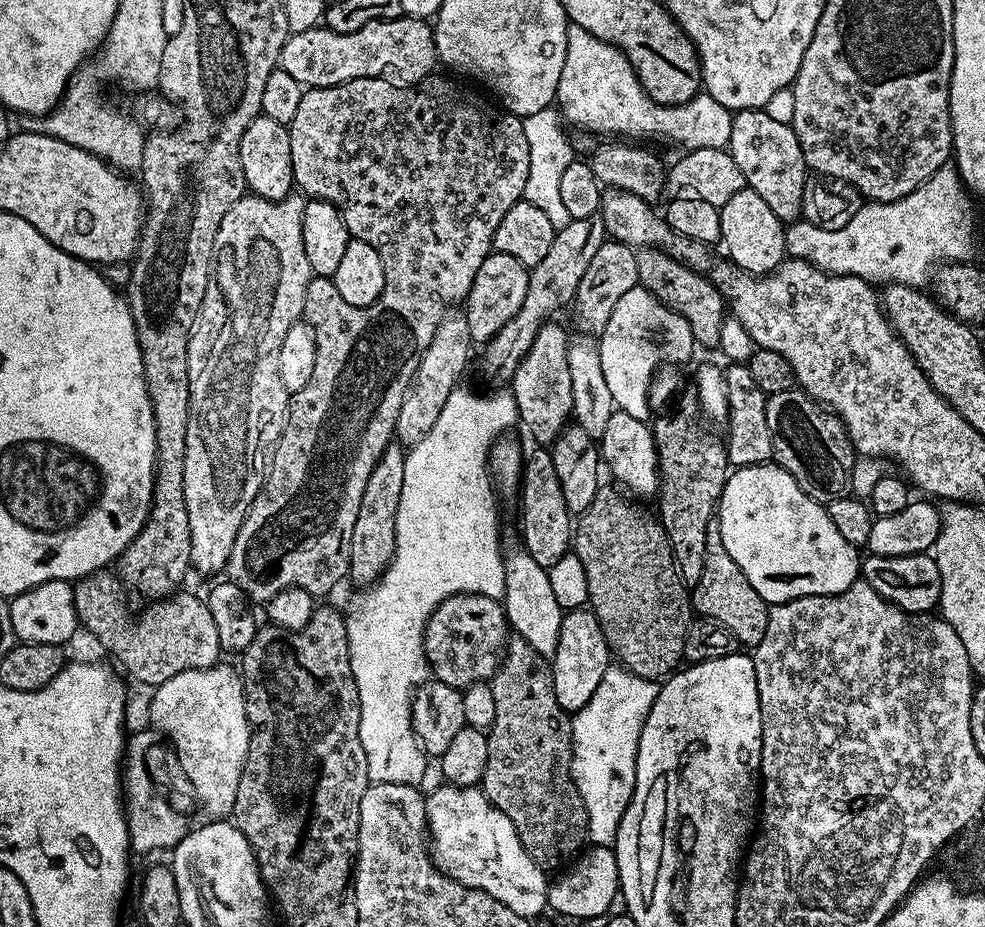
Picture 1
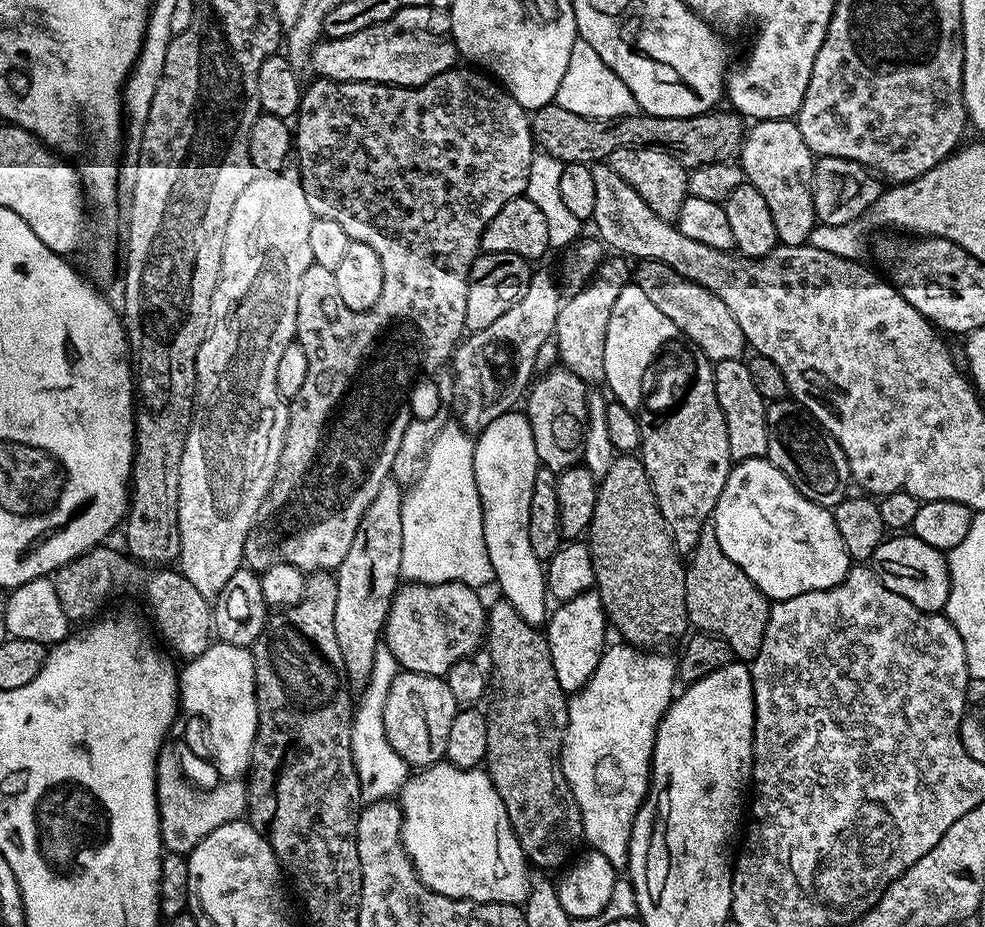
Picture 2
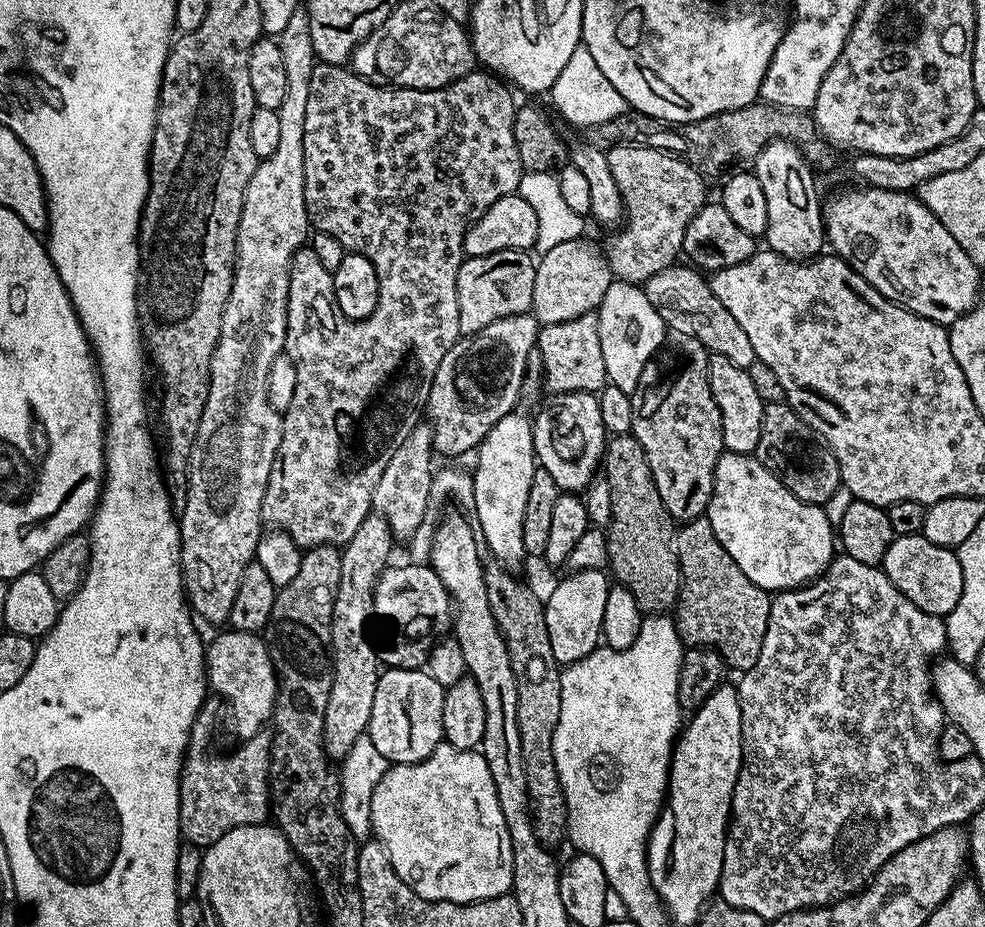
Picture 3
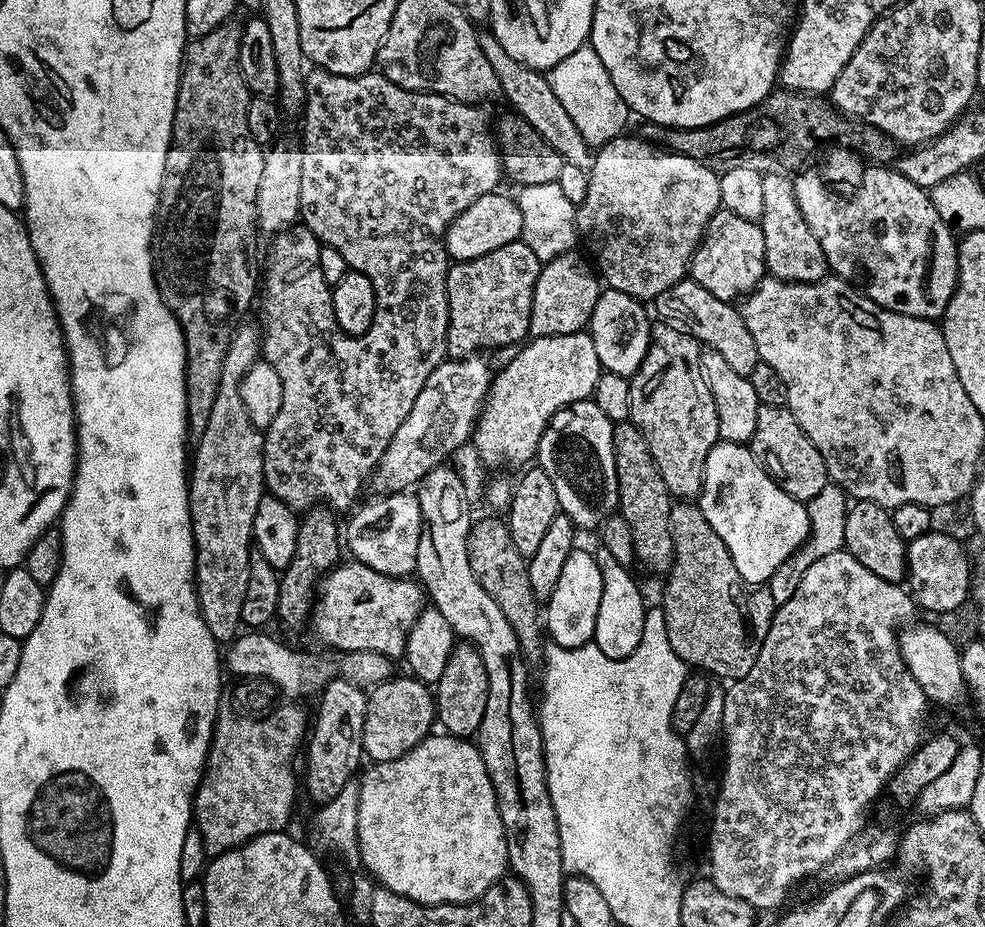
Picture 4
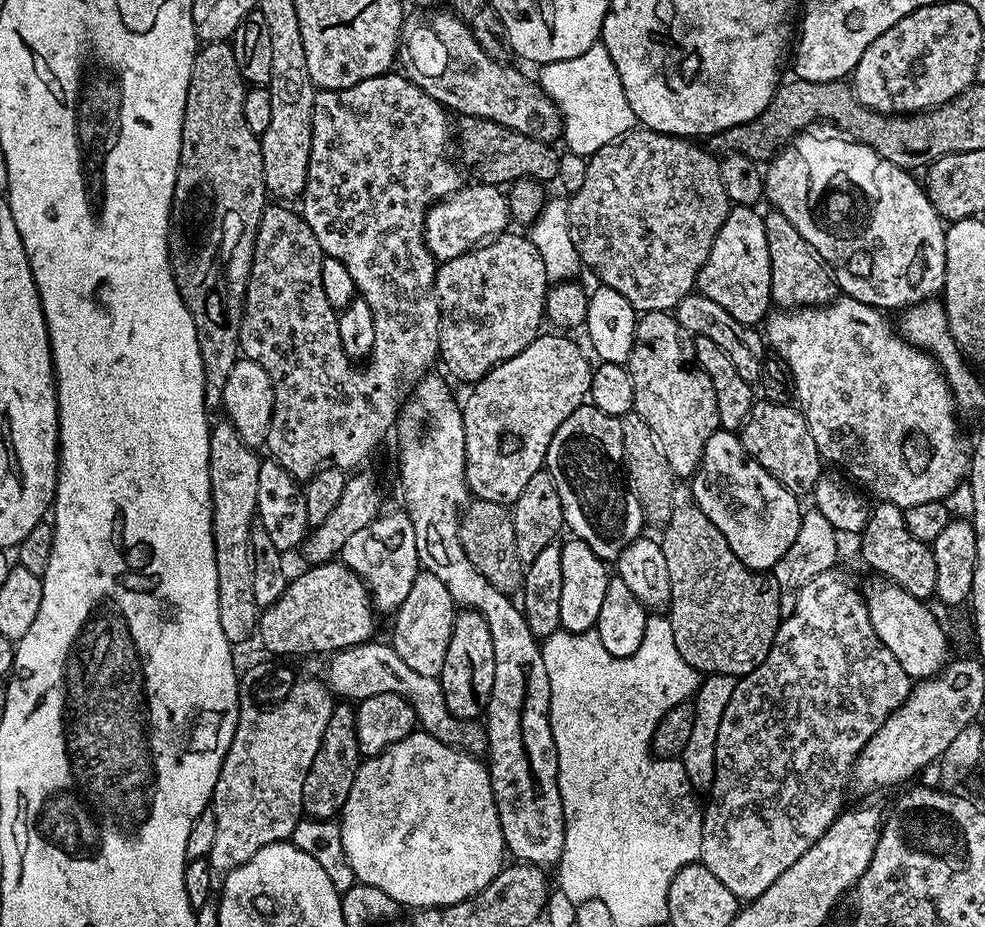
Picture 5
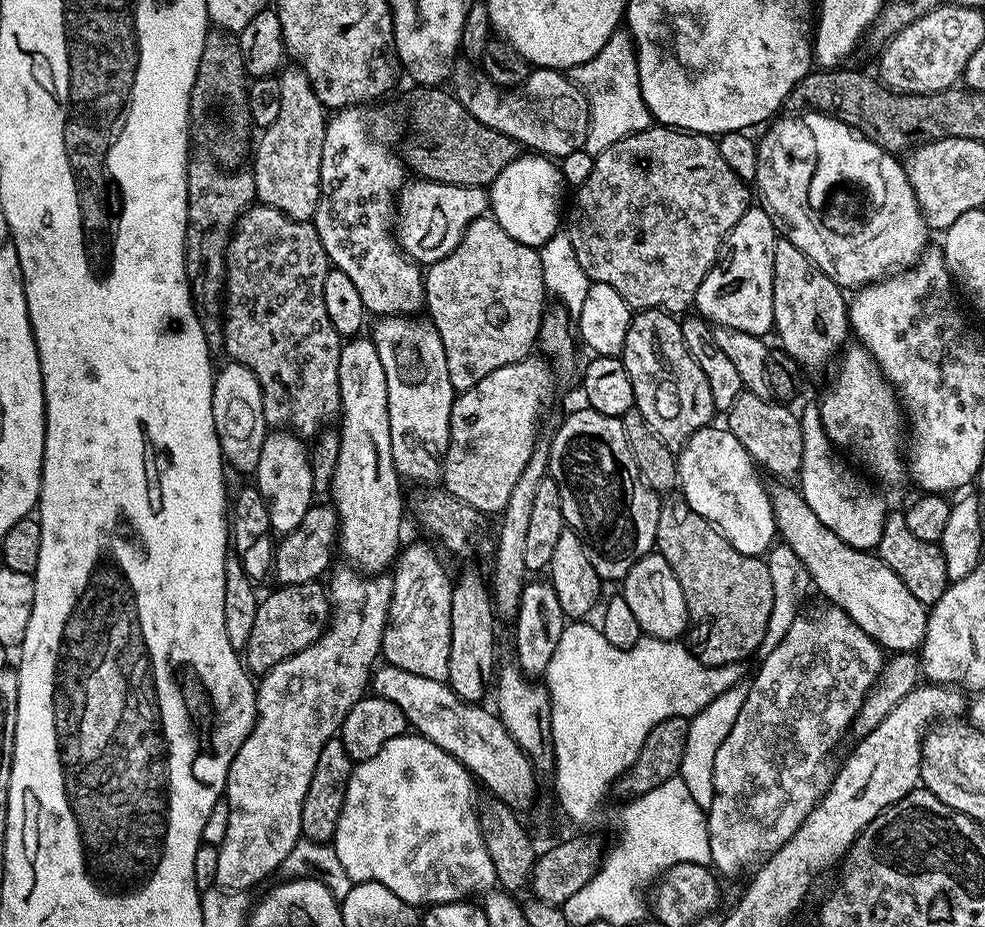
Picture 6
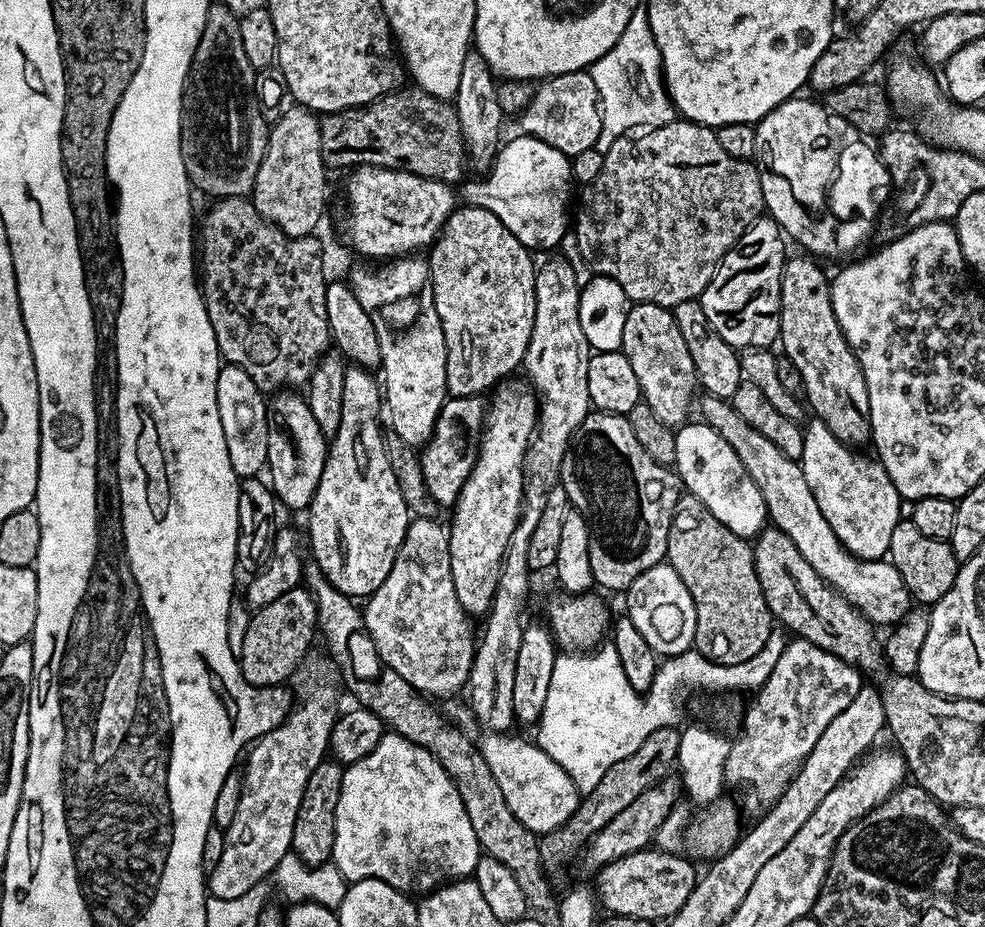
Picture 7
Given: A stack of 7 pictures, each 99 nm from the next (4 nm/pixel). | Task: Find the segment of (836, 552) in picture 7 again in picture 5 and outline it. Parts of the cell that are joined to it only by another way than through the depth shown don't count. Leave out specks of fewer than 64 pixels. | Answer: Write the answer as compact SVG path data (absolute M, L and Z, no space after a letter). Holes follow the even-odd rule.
M876 578L873 581L869 588L863 589L864 605L868 607L870 626L874 626L874 634L878 634L882 646L898 658L898 666L902 666L913 681L936 675L949 659L948 640L939 618L927 608L925 601L914 598L914 594L906 594L906 590L891 580Z

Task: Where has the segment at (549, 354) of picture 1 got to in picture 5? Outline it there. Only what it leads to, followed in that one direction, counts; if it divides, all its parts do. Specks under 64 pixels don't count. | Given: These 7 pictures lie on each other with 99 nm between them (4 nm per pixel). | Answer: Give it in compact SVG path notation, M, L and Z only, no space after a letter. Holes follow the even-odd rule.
M585 402L580 407L575 408L570 415L560 423L556 428L556 433L550 438L548 443L548 449L544 455L544 468L550 474L550 478L554 482L554 486L558 490L558 498L562 502L562 514L564 515L564 523L567 531L575 539L586 542L586 546L590 546L590 550L594 550L594 554L598 554L598 558L605 562L615 561L616 557L620 555L620 551L623 550L631 540L637 539L641 535L640 528L636 524L628 524L628 504L630 508L630 497L626 491L625 485L622 483L621 473L618 471L618 465L623 461L624 451L619 442L620 434L620 422L617 417L608 416L602 410L598 410L591 403Z

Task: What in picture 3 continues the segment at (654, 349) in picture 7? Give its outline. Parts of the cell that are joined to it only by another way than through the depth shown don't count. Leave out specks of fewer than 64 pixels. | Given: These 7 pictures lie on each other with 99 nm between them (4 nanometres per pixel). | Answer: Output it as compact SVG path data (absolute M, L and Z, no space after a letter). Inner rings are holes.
M681 332L675 333L671 340L672 349L668 357L660 365L657 363L644 369L640 400L638 396L634 404L636 417L631 435L635 436L642 450L646 450L650 474L654 478L654 486L658 486L658 498L662 498L662 506L666 506L673 521L687 522L697 520L707 513L714 486L714 470L725 447L722 442L722 418L714 402L714 394L710 394L708 349L702 346L702 342L698 342L698 338L690 338Z

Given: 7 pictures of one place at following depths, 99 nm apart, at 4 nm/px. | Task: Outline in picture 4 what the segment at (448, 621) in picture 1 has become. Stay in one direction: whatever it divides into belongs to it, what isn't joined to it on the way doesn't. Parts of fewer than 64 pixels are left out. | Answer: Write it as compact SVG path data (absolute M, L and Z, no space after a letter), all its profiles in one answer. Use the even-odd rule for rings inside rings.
M352 558L349 564L341 562L324 575L312 606L310 624L330 647L337 648L337 653L373 652L400 658L410 630L425 606L426 593L415 579L378 574L378 570Z

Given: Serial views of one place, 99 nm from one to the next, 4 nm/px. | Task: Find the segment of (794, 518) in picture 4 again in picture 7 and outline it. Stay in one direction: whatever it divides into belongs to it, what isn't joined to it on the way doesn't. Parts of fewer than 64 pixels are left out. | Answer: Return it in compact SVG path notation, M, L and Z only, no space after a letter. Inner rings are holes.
M689 422L679 425L676 434L676 462L674 471L681 485L710 510L726 530L745 538L755 538L764 531L768 520L768 511L762 498L762 490L754 486L754 478L746 474L742 458L734 454L734 446L718 434L709 424Z

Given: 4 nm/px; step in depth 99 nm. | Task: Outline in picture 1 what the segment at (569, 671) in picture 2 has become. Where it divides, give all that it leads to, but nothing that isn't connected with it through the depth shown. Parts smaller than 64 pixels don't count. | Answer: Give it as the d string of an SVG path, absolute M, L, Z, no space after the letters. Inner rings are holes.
M587 607L565 611L561 618L557 650L550 657L554 698L558 698L558 706L569 714L582 710L582 706L590 702L594 690L598 690L598 682L602 682L602 674L606 674L609 666L608 643L595 614Z

